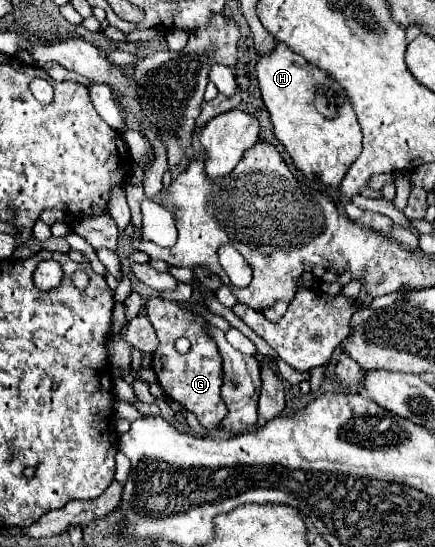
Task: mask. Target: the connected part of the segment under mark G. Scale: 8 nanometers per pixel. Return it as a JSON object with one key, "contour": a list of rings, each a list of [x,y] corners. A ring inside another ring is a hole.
{"contour":[[[193,284],[193,294],[187,302],[177,304],[169,302],[163,298],[149,296],[145,300],[145,314],[151,320],[157,338],[159,338],[159,348],[155,350],[151,358],[151,368],[157,374],[157,382],[165,390],[169,398],[179,402],[183,408],[193,412],[199,420],[199,424],[207,430],[213,430],[219,426],[219,422],[225,418],[227,408],[221,400],[221,384],[223,384],[223,360],[219,356],[215,340],[207,334],[205,324],[207,320],[193,310],[193,306],[207,306],[205,304],[205,292]],[[179,336],[185,336],[191,342],[191,350],[187,354],[179,354],[175,350],[175,340]]]}

